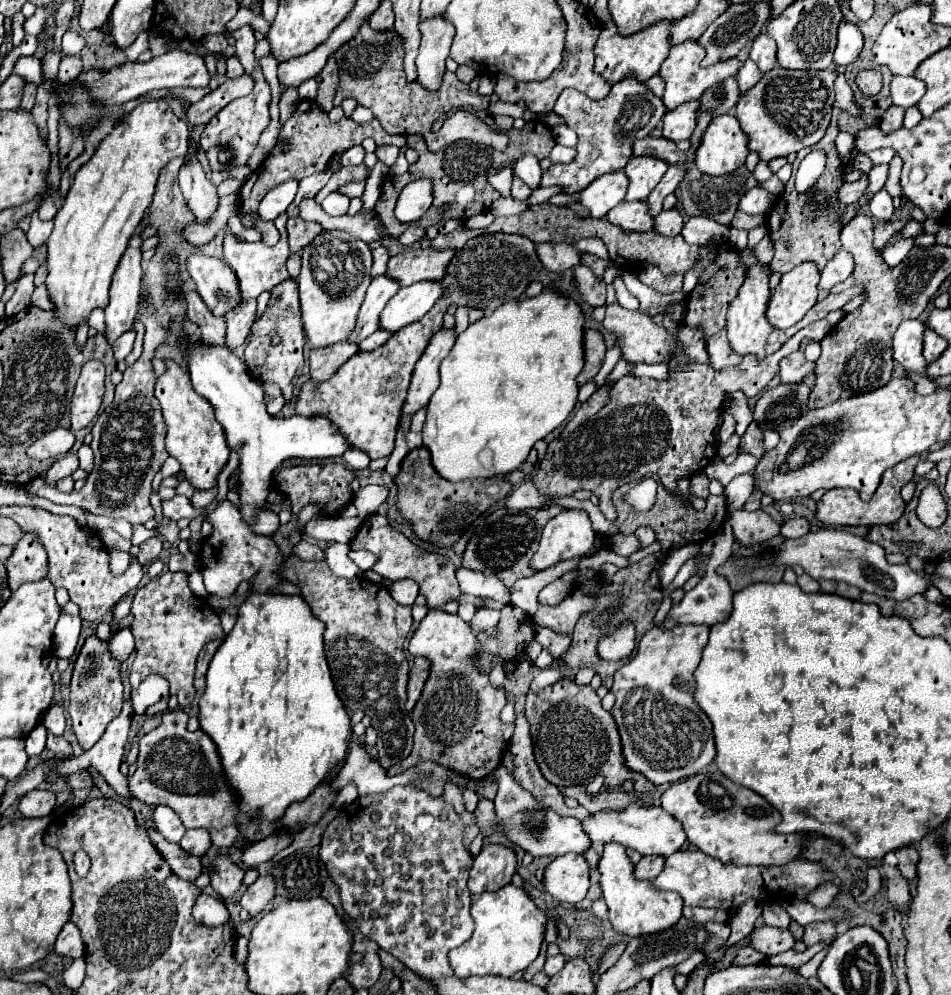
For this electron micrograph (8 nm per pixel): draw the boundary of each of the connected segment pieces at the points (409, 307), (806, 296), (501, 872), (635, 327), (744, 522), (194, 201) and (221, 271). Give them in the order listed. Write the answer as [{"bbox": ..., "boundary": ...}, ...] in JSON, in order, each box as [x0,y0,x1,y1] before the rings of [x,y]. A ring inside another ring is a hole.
[{"bbox":[378,282,440,334],"boundary":[[[420,282],[410,284],[408,288],[400,288],[392,300],[386,304],[386,308],[380,314],[378,328],[388,330],[390,334],[398,332],[410,322],[420,320],[440,298],[440,282]]]},{"bbox":[766,264,818,330],"boundary":[[[800,264],[794,270],[782,274],[782,282],[770,292],[766,306],[766,318],[772,328],[786,330],[800,322],[804,314],[816,304],[818,296],[816,264]]]},{"bbox":[468,844,516,896],"boundary":[[[488,844],[474,858],[468,888],[476,896],[488,890],[498,890],[512,880],[514,872],[516,872],[514,852],[502,844]]]},{"bbox":[602,302,682,364],"boundary":[[[618,302],[606,304],[606,318],[602,322],[602,326],[614,334],[616,344],[622,350],[622,358],[626,362],[646,362],[646,364],[656,364],[656,362],[664,362],[664,356],[672,356],[672,352],[676,352],[676,348],[682,348],[678,344],[678,340],[674,338],[674,334],[666,332],[662,326],[658,326],[656,322],[648,320],[640,310],[626,310],[622,308]]]},{"bbox":[728,510,780,546],"boundary":[[[734,510],[730,512],[728,520],[734,528],[736,542],[740,542],[742,546],[762,544],[780,534],[780,524],[772,520],[764,510],[756,510],[756,512]]]},{"bbox":[180,142,220,222],"boundary":[[[190,142],[188,148],[190,162],[180,168],[180,188],[188,208],[196,216],[196,222],[208,222],[218,210],[220,196],[216,192],[216,186],[204,176],[204,170],[196,160],[196,144]]]},{"bbox":[186,254,240,316],"boundary":[[[190,254],[186,268],[196,284],[196,292],[216,316],[224,316],[238,306],[240,290],[236,288],[236,274],[218,258],[204,254]]]}]

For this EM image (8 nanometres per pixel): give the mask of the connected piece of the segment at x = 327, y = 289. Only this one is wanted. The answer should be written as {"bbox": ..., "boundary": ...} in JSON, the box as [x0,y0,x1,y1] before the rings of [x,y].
{"bbox":[298,230,372,348],"boundary":[[[322,230],[320,236],[302,250],[302,272],[298,276],[300,308],[306,338],[314,348],[344,342],[344,336],[352,332],[370,284],[372,262],[370,246],[344,230]]]}

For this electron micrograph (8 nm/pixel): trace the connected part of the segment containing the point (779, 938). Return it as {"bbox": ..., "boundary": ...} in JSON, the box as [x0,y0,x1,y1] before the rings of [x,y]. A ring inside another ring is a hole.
{"bbox":[750,926,796,956],"boundary":[[[760,926],[760,928],[754,928],[750,932],[750,946],[766,956],[772,956],[772,954],[780,954],[784,950],[790,950],[796,940],[794,936],[788,932],[788,930],[782,930],[782,928],[772,928],[772,926]]]}

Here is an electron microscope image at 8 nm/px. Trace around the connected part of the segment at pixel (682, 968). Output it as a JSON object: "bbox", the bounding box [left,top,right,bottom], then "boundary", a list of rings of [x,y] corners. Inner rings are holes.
{"bbox":[676,952,704,976],"boundary":[[[694,952],[688,960],[684,960],[682,964],[678,964],[676,968],[678,968],[678,972],[680,972],[680,974],[688,976],[688,972],[692,972],[692,970],[702,962],[702,960],[704,960],[704,954],[702,954],[702,952]]]}

